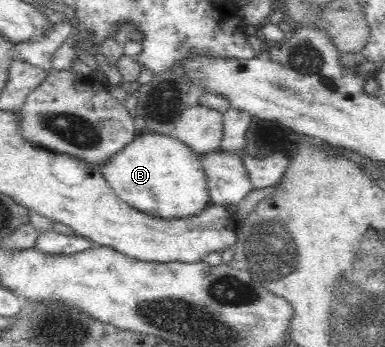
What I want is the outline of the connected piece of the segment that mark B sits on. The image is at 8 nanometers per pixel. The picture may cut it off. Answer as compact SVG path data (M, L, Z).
M151 131L147 134L140 132L133 143L125 146L124 150L117 152L109 160L103 161L100 167L108 185L121 201L129 204L138 213L157 218L161 222L192 221L205 214L205 210L209 210L209 205L212 204L200 157L179 143L174 136L162 136Z

